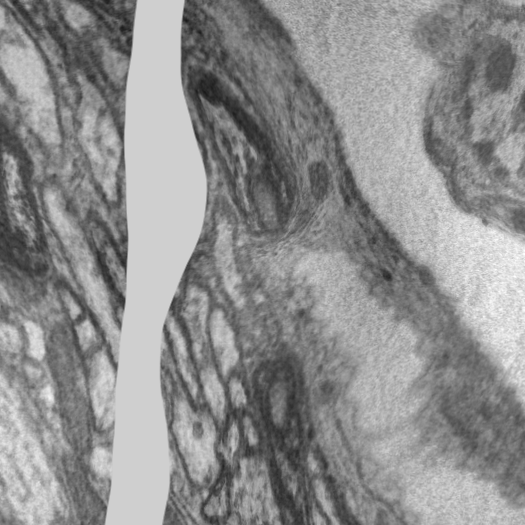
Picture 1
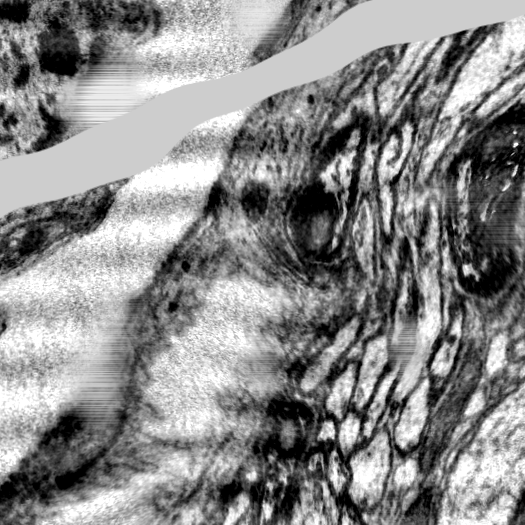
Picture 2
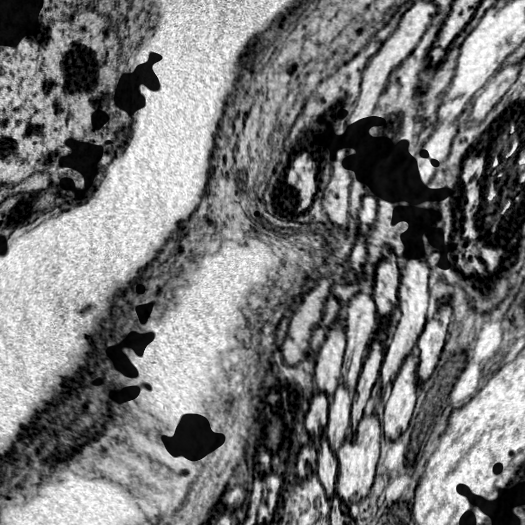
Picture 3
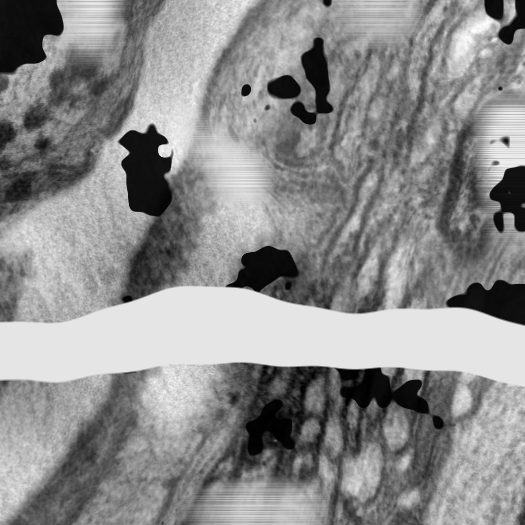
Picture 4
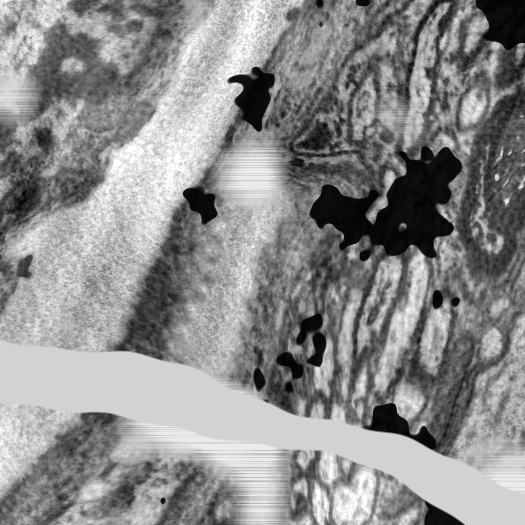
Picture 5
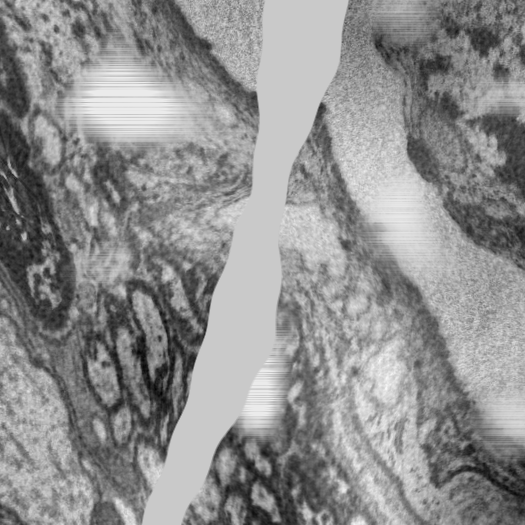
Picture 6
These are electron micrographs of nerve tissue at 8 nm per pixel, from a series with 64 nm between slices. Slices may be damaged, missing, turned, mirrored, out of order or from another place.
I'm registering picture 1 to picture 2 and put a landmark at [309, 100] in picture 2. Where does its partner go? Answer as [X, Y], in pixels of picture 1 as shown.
[255, 64]

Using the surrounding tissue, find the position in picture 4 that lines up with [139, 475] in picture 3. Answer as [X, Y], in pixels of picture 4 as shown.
[128, 503]

